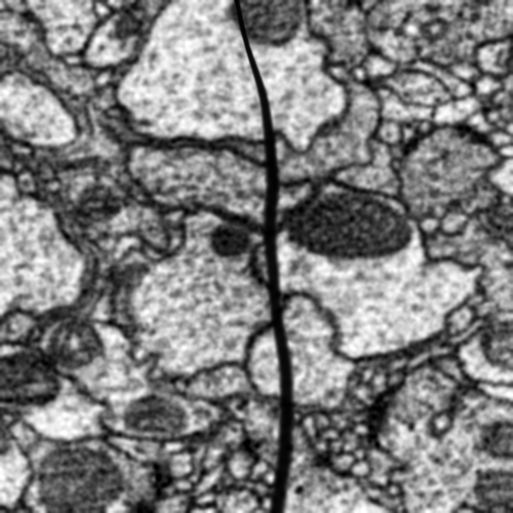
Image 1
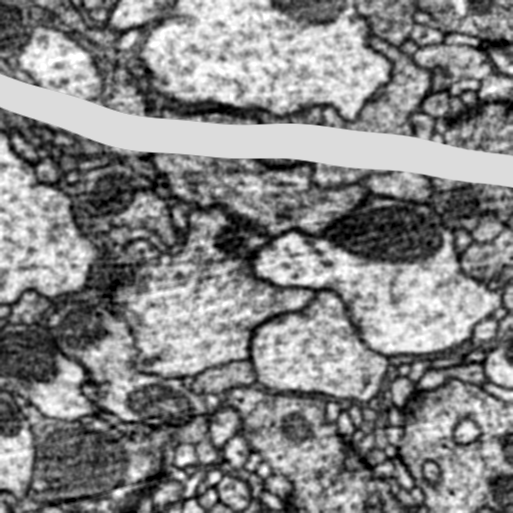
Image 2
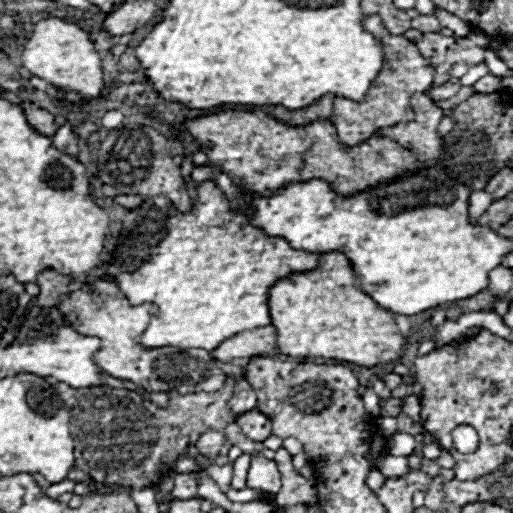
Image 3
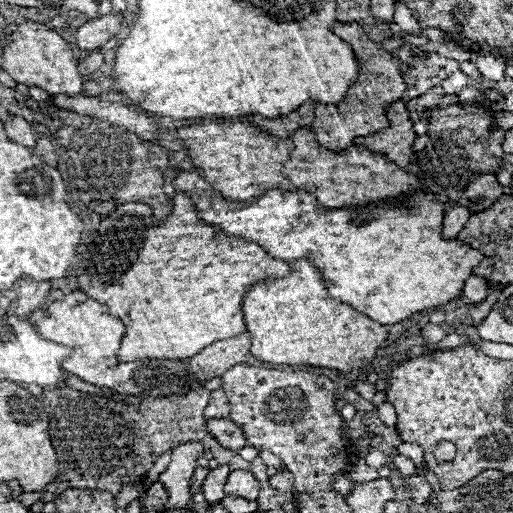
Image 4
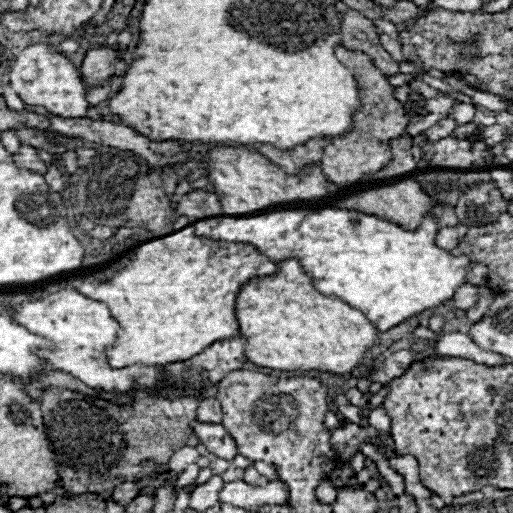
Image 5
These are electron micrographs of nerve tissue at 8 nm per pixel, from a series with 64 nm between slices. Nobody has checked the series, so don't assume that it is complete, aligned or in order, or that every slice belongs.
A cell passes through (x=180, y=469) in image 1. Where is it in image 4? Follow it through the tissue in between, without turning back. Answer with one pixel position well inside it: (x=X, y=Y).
(x=176, y=476)

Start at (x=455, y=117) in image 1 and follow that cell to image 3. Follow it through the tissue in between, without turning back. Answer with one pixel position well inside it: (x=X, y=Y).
(x=497, y=67)

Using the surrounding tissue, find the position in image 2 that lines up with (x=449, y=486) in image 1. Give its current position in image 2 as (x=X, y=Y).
(x=471, y=490)

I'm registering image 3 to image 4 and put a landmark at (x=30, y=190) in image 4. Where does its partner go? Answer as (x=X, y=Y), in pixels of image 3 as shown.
(x=51, y=184)

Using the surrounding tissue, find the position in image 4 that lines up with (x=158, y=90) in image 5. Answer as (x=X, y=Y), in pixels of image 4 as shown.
(x=149, y=66)

